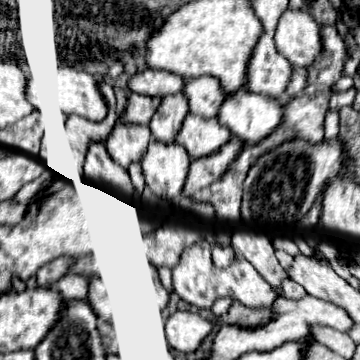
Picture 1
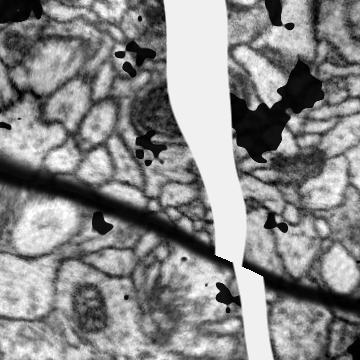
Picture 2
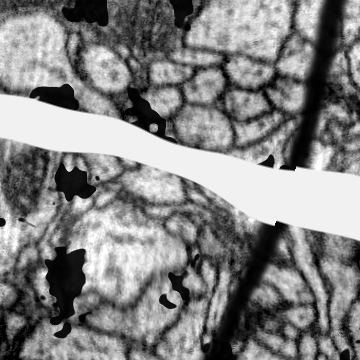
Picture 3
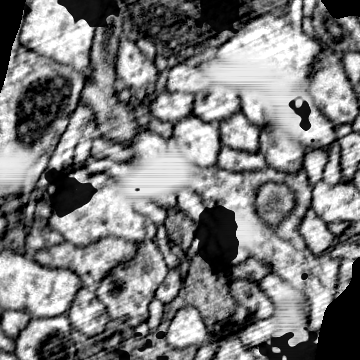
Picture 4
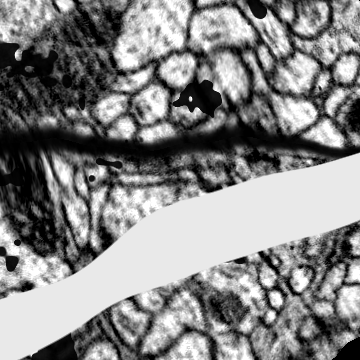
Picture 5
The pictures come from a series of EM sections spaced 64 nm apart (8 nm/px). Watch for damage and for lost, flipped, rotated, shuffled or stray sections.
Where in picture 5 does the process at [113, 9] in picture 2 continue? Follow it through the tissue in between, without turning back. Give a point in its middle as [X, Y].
[274, 31]

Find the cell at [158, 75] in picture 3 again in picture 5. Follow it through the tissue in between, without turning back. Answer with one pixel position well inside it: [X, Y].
[115, 105]

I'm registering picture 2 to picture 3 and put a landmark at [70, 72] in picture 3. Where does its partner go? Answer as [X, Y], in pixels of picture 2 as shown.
[43, 256]

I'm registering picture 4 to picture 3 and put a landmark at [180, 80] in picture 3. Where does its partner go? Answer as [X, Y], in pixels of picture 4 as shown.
[188, 87]

